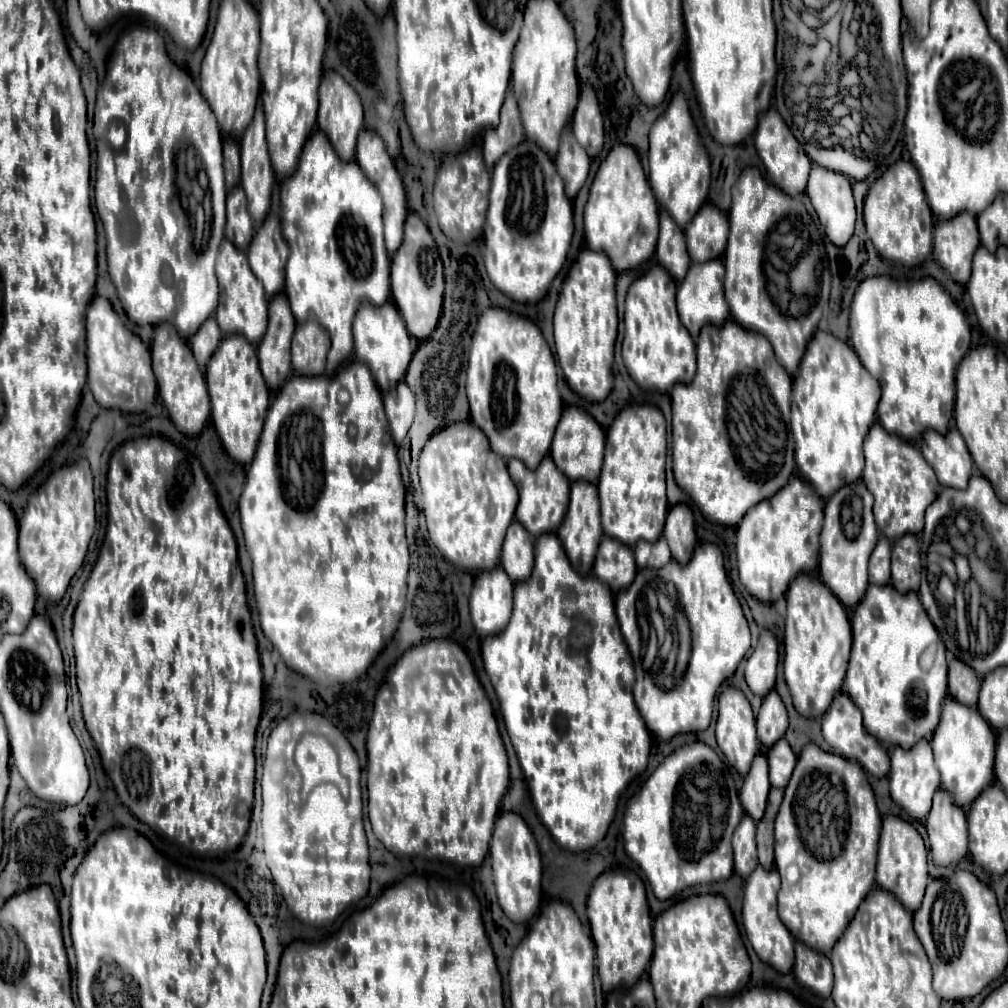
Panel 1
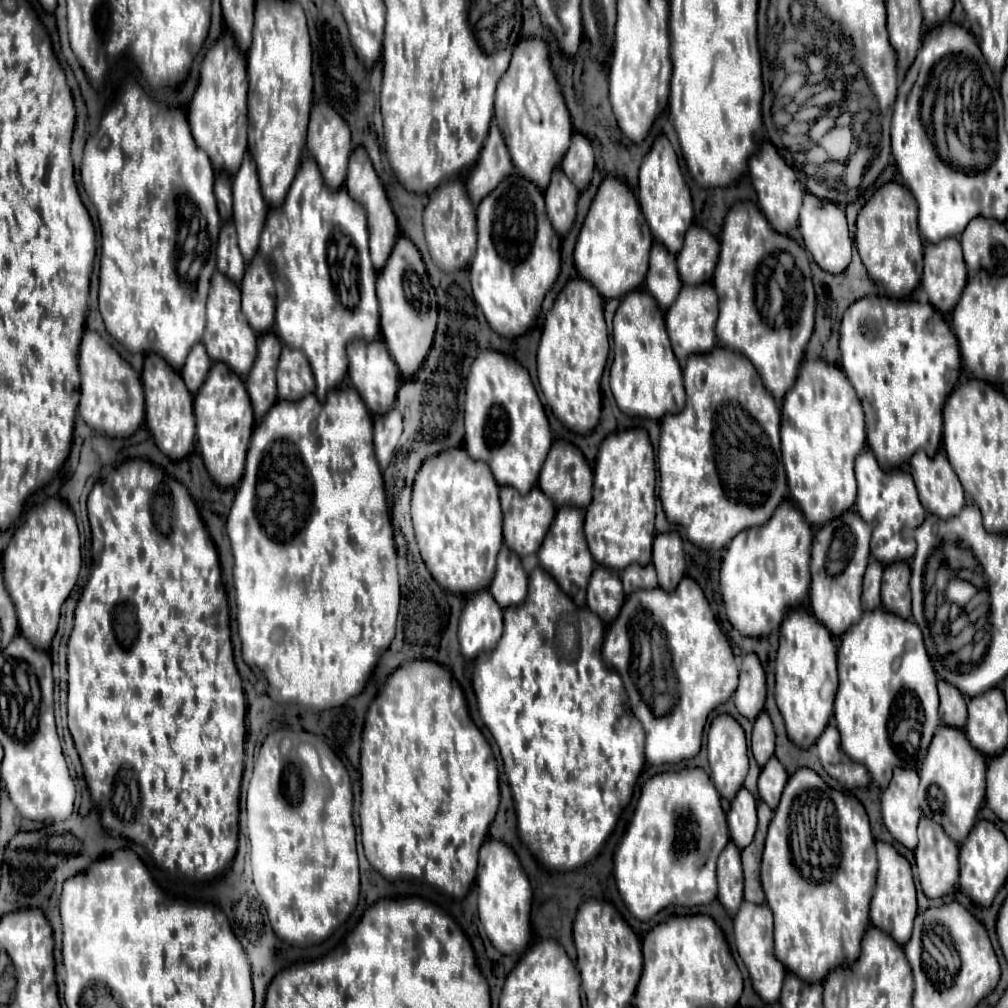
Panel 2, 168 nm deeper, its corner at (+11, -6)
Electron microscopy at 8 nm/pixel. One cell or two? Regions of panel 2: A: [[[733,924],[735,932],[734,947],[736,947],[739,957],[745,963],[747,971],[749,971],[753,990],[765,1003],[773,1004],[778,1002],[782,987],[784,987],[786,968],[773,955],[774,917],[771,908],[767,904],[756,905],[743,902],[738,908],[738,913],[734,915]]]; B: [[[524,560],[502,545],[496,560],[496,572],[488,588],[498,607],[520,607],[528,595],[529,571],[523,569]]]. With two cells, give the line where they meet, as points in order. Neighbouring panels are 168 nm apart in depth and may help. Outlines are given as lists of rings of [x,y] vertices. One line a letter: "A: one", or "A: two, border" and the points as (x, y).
A: one
B: one

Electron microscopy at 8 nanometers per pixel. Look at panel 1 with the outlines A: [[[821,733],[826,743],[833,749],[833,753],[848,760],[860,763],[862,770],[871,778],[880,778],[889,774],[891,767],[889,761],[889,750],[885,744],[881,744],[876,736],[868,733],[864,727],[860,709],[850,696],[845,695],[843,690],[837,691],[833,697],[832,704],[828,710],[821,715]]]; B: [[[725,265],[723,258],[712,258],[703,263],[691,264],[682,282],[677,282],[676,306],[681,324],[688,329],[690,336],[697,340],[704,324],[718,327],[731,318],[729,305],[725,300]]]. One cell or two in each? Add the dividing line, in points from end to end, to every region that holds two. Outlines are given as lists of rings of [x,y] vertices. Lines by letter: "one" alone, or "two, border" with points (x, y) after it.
A: one
B: one

